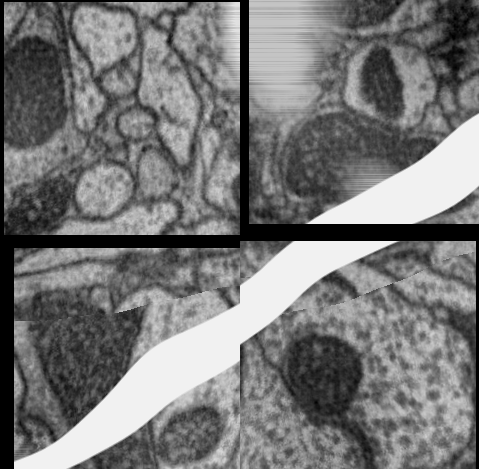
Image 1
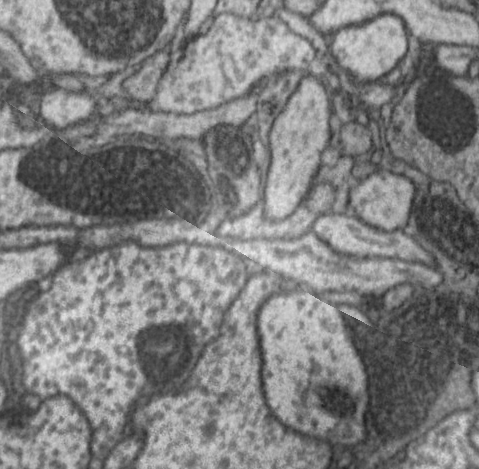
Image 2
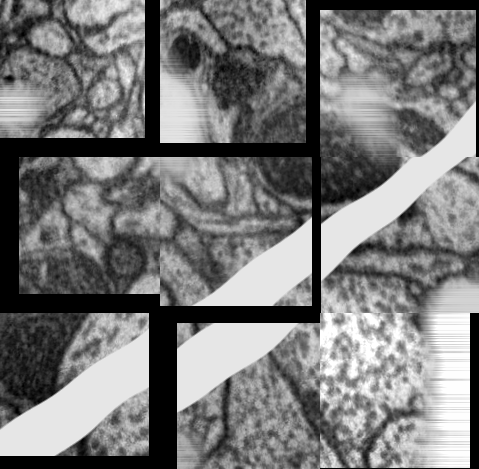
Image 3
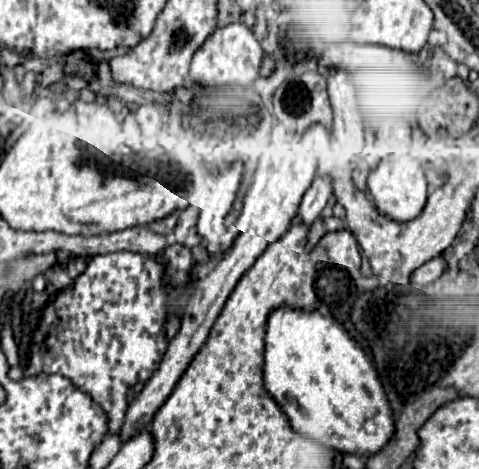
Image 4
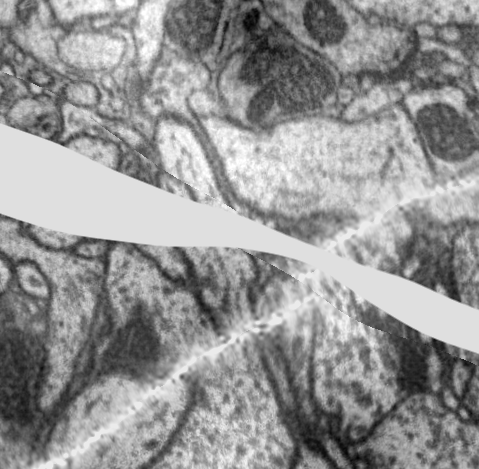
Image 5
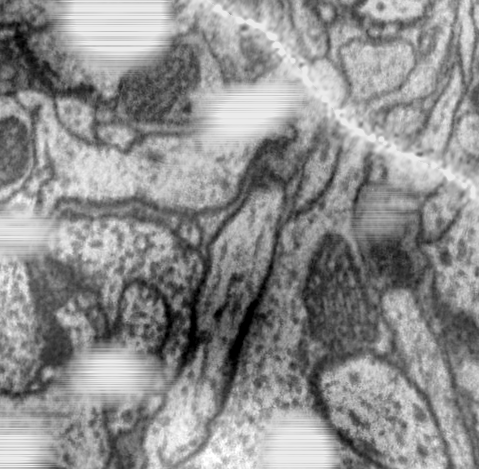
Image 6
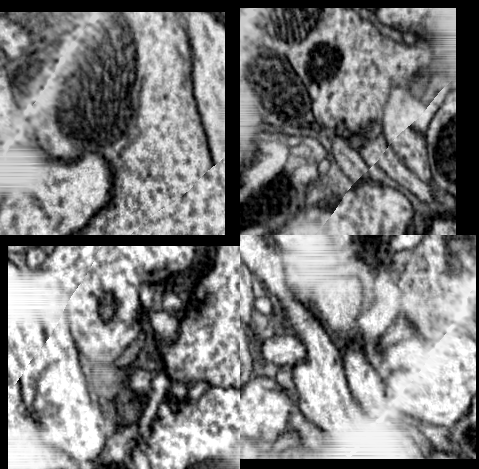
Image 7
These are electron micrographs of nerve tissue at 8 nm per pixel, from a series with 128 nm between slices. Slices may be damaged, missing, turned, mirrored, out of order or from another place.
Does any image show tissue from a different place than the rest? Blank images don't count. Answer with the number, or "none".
none

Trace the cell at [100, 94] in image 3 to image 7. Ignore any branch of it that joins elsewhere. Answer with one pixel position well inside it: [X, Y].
[281, 350]

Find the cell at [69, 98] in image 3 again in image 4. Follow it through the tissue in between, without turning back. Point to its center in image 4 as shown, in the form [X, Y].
[453, 107]

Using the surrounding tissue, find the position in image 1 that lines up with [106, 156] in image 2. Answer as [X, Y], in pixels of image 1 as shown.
[367, 118]

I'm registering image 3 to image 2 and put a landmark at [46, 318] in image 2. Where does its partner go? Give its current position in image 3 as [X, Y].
[421, 347]

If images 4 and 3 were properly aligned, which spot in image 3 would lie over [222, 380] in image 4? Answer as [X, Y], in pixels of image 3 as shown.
[261, 420]

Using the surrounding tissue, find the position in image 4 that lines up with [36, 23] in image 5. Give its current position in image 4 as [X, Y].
[448, 41]

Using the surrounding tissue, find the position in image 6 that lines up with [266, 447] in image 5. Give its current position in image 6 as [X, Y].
[218, 414]

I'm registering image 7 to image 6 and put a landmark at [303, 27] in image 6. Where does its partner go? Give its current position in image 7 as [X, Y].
[403, 263]

